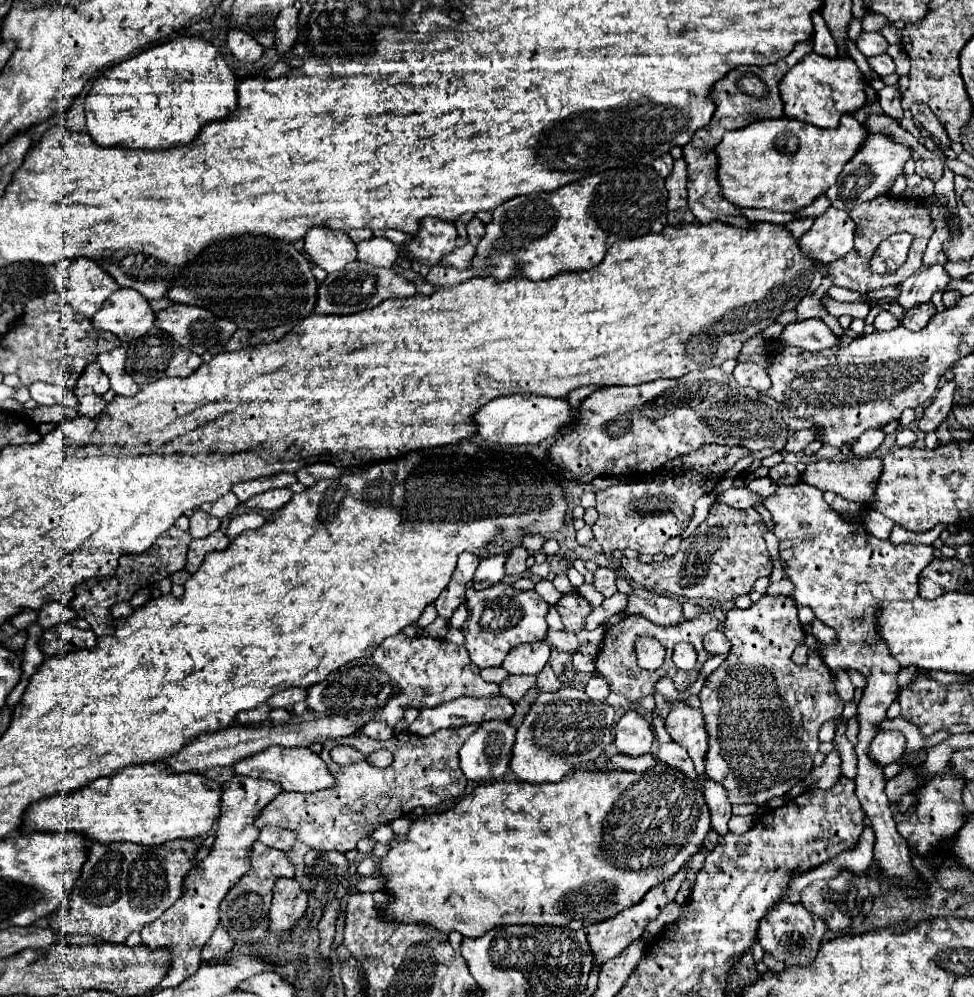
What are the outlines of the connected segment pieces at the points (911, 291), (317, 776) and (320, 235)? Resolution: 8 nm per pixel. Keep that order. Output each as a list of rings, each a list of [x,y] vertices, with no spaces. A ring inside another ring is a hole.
[[[938,263],[922,265],[920,271],[922,273],[914,273],[902,283],[902,293],[898,297],[898,303],[904,309],[910,309],[918,303],[928,303],[934,293],[944,291],[952,280],[944,267]]]
[[[276,745],[268,747],[264,753],[256,753],[248,759],[238,761],[234,765],[234,773],[272,779],[272,781],[278,781],[284,791],[300,791],[300,793],[326,789],[326,787],[332,787],[336,783],[334,775],[330,773],[330,769],[322,761],[322,757],[318,753],[314,753],[312,749],[308,749],[308,747],[290,747],[290,749],[276,747]]]
[[[320,227],[308,229],[304,237],[304,251],[326,273],[340,271],[346,263],[356,259],[356,245],[346,233]]]

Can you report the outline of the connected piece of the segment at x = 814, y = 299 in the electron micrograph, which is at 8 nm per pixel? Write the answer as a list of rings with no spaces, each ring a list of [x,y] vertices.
[[[824,277],[822,284],[813,294],[806,295],[800,300],[796,308],[797,320],[802,321],[813,317],[820,318],[825,321],[836,336],[841,337],[844,334],[844,329],[840,327],[838,318],[830,315],[821,306],[821,297],[833,285],[833,280],[833,277]]]

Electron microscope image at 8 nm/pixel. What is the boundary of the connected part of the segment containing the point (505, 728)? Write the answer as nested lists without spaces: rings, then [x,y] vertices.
[[[482,721],[480,729],[476,729],[476,733],[472,733],[472,737],[468,737],[468,741],[460,749],[460,767],[464,775],[476,783],[502,779],[508,773],[514,733],[516,733],[516,727],[510,725],[510,721],[486,721],[486,723]]]

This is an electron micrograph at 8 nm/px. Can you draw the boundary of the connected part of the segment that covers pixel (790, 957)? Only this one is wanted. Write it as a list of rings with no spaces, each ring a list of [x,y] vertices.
[[[780,901],[776,907],[768,911],[770,917],[762,917],[756,933],[756,941],[762,945],[766,953],[770,953],[774,959],[784,961],[788,967],[792,965],[810,965],[820,949],[822,937],[828,931],[826,923],[816,917],[814,913],[806,911],[800,903],[792,905],[790,901]]]

